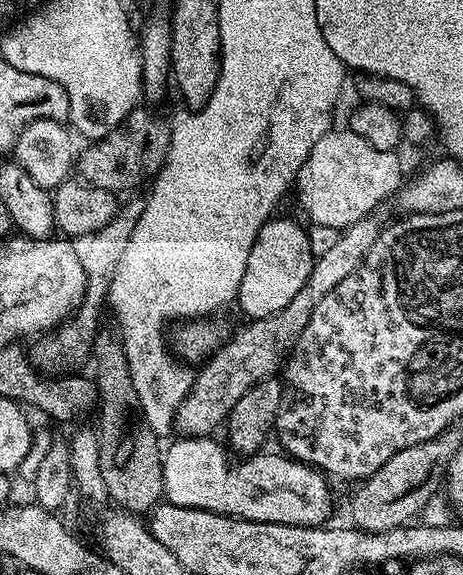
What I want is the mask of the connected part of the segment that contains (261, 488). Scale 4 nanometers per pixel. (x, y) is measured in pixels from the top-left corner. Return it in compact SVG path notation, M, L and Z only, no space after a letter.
M180 436L175 440L162 454L164 498L173 506L209 510L251 522L281 522L287 526L323 527L332 514L329 479L306 462L298 462L283 452L257 452L236 460L240 462L228 462L229 451L223 445L220 447L215 437Z

